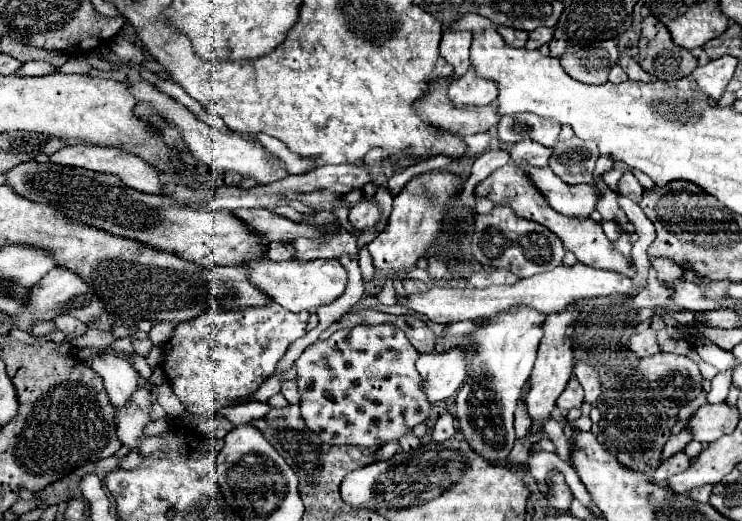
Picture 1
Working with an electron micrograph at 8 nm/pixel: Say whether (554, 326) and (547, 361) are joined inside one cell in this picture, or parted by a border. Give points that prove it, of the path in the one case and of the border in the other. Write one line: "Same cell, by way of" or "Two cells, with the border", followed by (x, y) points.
Same cell, by way of (550, 345)

